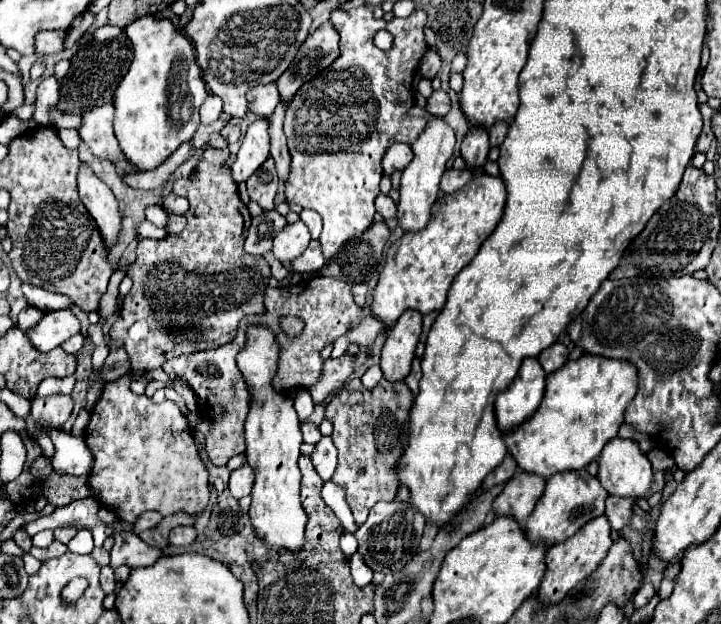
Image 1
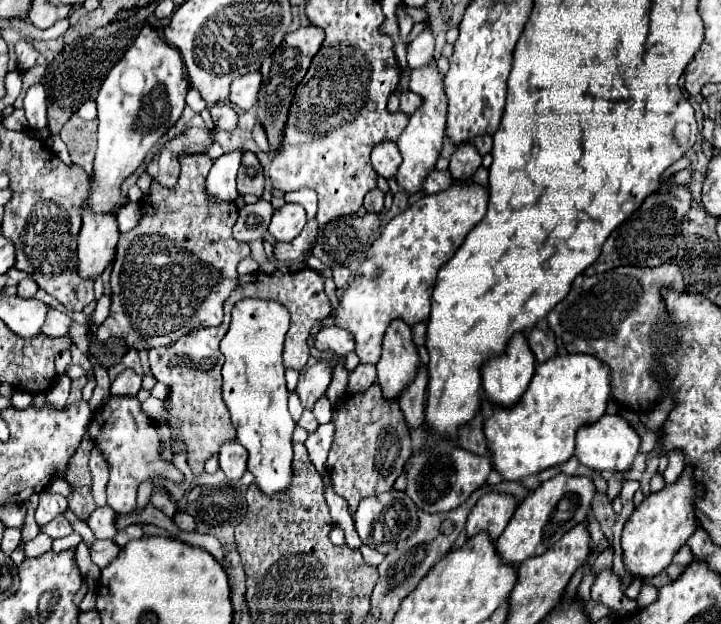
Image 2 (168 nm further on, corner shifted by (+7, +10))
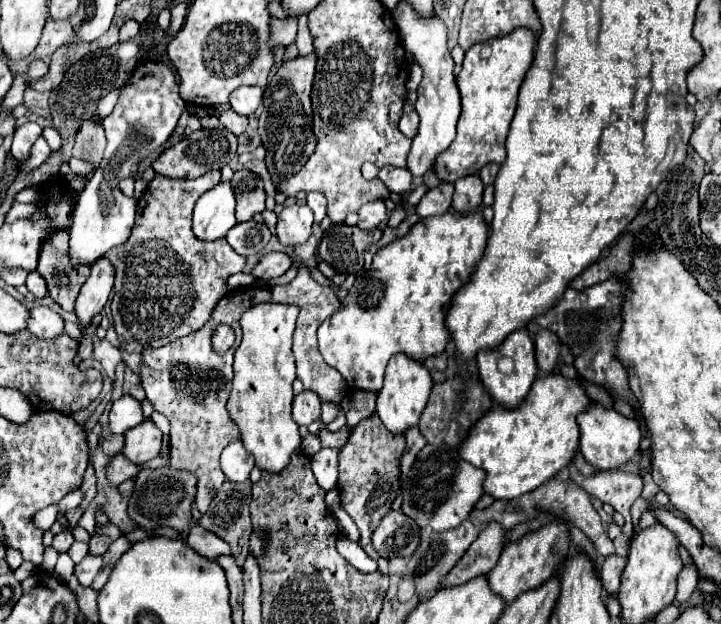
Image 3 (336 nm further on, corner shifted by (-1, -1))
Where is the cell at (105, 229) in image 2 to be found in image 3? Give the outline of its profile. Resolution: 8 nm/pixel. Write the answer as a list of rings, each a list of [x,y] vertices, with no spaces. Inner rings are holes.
[[[98,259],[98,263],[94,263],[90,267],[90,277],[84,283],[78,299],[76,299],[76,307],[74,313],[78,317],[78,325],[88,327],[92,325],[92,317],[98,315],[102,311],[102,307],[108,301],[108,295],[112,291],[114,285],[114,271],[108,259]]]

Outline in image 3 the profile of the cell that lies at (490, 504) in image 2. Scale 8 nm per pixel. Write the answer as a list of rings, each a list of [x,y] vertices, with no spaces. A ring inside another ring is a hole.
[[[490,523],[478,539],[470,545],[466,555],[456,563],[456,567],[444,577],[442,587],[454,587],[454,585],[464,585],[474,577],[486,575],[494,565],[498,563],[498,557],[502,553],[502,543],[504,543],[506,531],[498,523]]]

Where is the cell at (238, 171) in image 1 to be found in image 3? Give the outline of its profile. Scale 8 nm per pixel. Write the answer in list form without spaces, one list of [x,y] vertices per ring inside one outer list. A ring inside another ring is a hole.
[[[218,183],[214,189],[206,191],[196,207],[194,207],[194,221],[192,233],[200,241],[216,241],[222,239],[232,225],[236,225],[234,217],[236,199],[232,193],[230,183]]]

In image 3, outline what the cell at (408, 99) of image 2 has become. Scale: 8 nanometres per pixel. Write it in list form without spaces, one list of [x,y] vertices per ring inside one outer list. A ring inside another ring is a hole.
[[[412,111],[408,115],[402,115],[400,131],[404,131],[404,135],[410,137],[410,139],[416,135],[416,131],[418,131],[418,113],[416,111]]]

